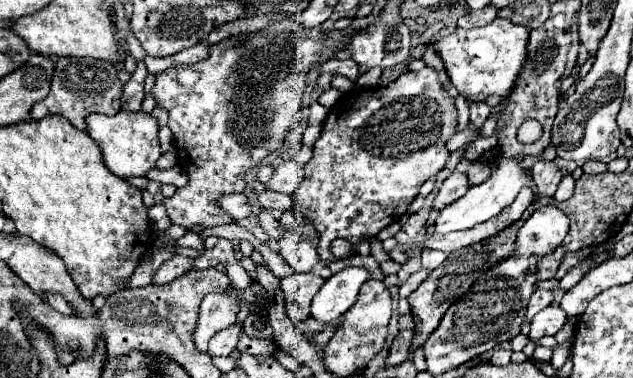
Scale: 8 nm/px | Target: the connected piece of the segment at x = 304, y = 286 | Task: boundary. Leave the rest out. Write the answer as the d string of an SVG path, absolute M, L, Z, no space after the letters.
M294 273L286 279L282 279L280 283L282 283L284 297L286 297L286 311L288 311L290 321L300 331L300 335L304 335L306 341L312 343L314 331L308 329L306 319L310 317L310 301L324 285L324 279L314 273L308 273L308 275Z

